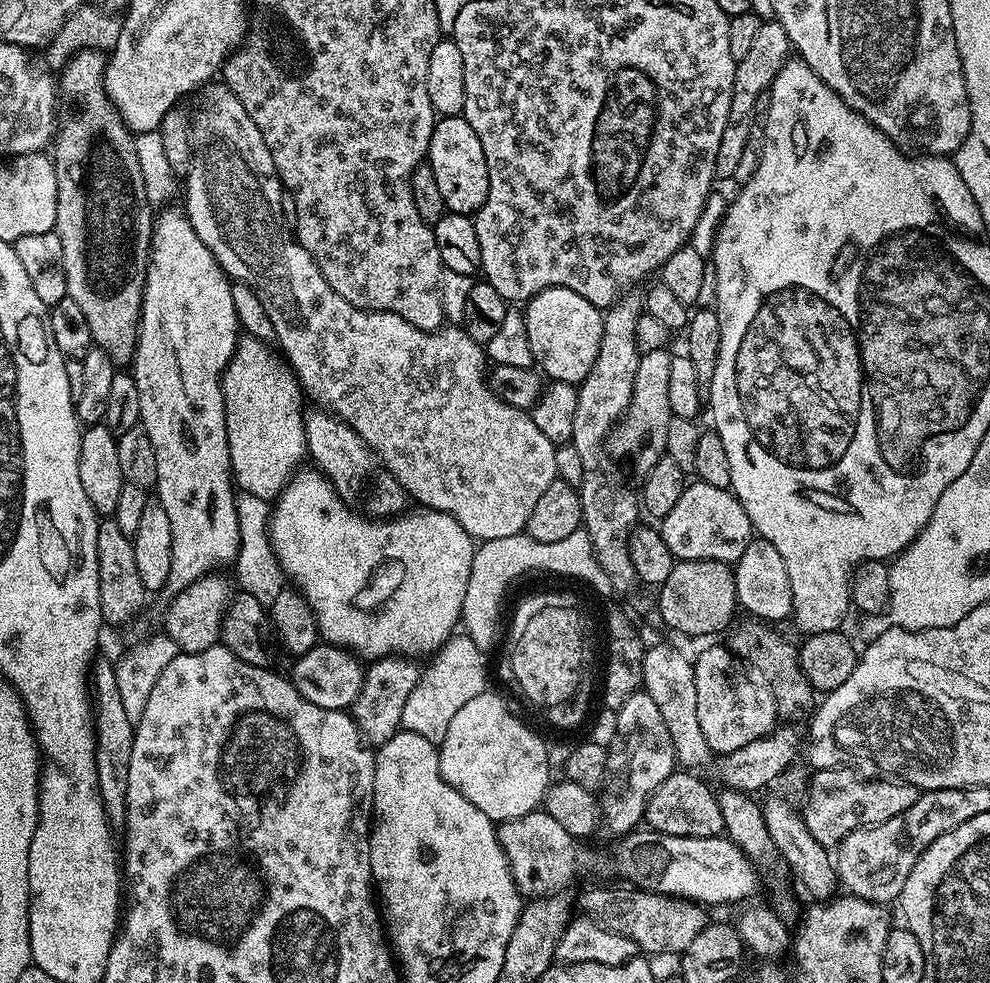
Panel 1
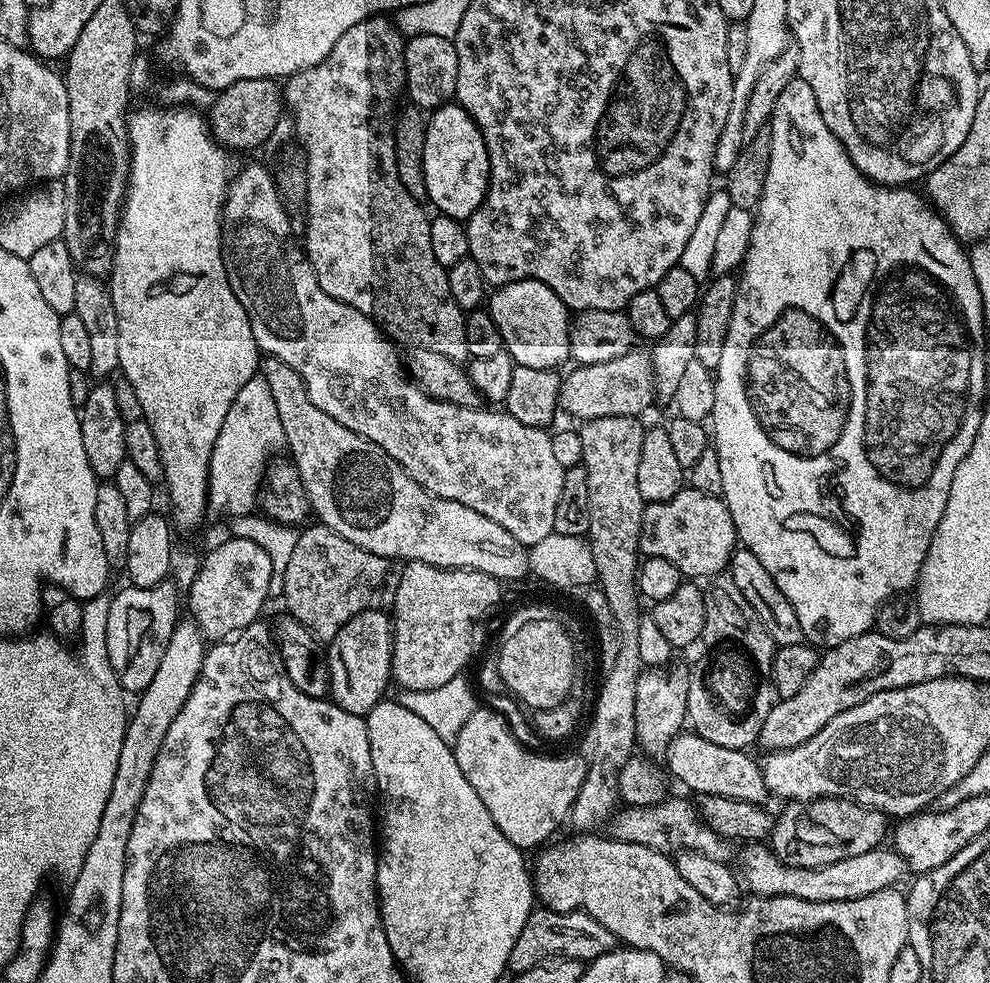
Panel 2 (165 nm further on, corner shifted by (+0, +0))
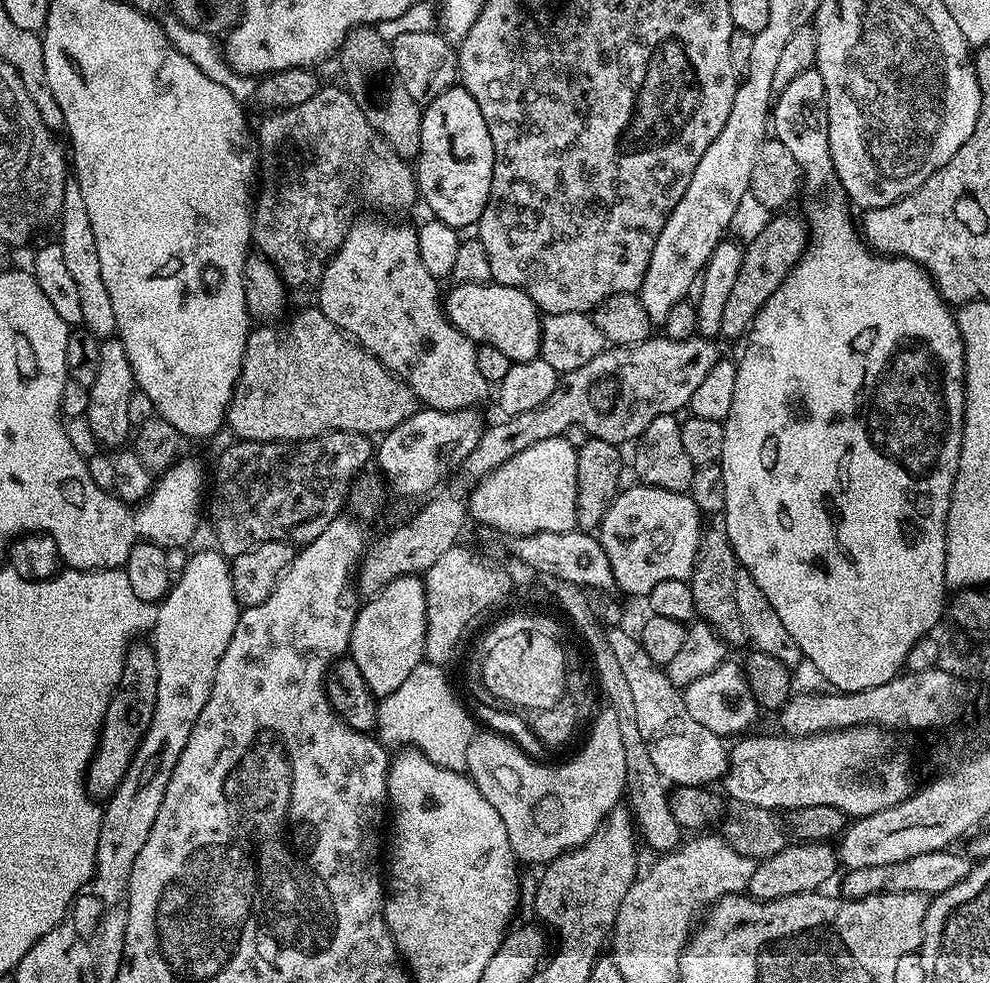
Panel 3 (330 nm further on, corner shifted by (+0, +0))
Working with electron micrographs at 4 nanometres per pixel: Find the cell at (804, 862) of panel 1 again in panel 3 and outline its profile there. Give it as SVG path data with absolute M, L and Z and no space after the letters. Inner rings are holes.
M612 626L607 629L607 636L627 679L628 689L631 689L639 733L659 773L666 777L669 785L681 788L702 788L715 785L715 780L716 783L723 781L728 772L729 745L690 715L681 689L670 682L661 665L652 662L650 654L646 654L633 633L631 636L624 626Z

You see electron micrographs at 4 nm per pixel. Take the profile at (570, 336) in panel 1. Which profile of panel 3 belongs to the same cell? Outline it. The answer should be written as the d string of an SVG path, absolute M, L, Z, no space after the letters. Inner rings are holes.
M495 282L486 284L456 284L447 289L442 300L442 311L448 321L477 345L489 344L502 350L514 362L535 360L540 355L540 326L542 313L535 302L517 288Z

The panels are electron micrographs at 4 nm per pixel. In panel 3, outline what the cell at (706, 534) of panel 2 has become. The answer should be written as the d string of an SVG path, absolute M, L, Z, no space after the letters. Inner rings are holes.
M643 482L626 488L617 491L598 529L600 545L610 558L610 570L614 570L616 588L628 596L644 598L658 582L670 578L691 581L700 555L699 506L688 492L651 488Z

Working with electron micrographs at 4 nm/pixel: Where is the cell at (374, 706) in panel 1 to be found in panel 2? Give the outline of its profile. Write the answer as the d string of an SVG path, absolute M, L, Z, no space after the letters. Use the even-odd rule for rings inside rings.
M409 560L403 565L396 593L392 596L392 679L405 692L434 690L461 675L484 640L484 619L500 600L501 581L490 574L465 568L439 568L424 561Z

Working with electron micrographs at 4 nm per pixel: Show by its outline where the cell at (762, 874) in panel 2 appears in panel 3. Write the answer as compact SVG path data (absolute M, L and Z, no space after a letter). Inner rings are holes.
M941 850L918 854L914 858L906 858L904 862L894 862L886 866L862 866L861 868L847 869L843 874L839 891L847 899L861 900L879 892L923 892L931 898L939 892L952 888L972 869L973 861L967 855L952 852L956 850Z

